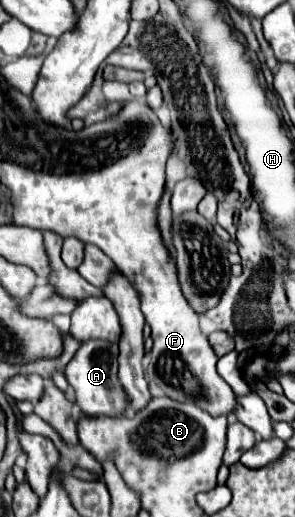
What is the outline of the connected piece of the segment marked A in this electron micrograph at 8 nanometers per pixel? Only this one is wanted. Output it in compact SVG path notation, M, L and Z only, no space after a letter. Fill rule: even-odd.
M87 340L65 368L65 378L75 390L75 404L85 416L121 416L129 408L129 398L117 378L119 346L105 340Z

